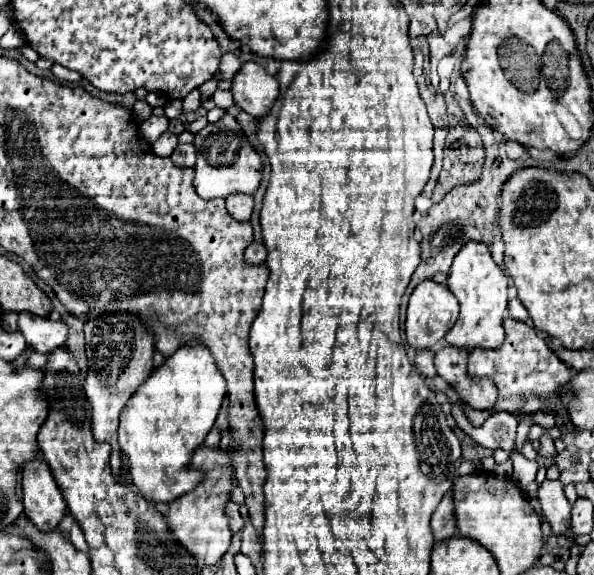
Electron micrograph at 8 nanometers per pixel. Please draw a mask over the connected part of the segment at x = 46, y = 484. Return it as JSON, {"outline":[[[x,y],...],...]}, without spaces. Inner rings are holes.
{"outline":[[[34,458],[22,466],[22,502],[24,514],[38,530],[54,530],[66,514],[66,502],[56,486],[46,462]]]}

